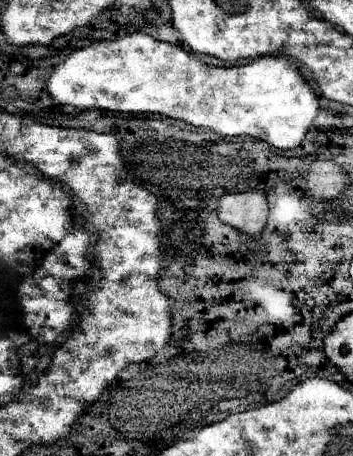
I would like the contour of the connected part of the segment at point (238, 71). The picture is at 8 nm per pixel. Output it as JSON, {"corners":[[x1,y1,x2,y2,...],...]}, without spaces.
{"corners":[[132,32,116,40,100,40,86,48,74,50,62,64,56,66,46,86,54,102,62,106,70,104,82,110,162,114,198,128,214,130,222,136,254,136,280,150,298,148,320,112,318,96,300,74,298,64,284,56,266,56,248,64,220,68,204,64,184,48,160,42,146,32]]}

